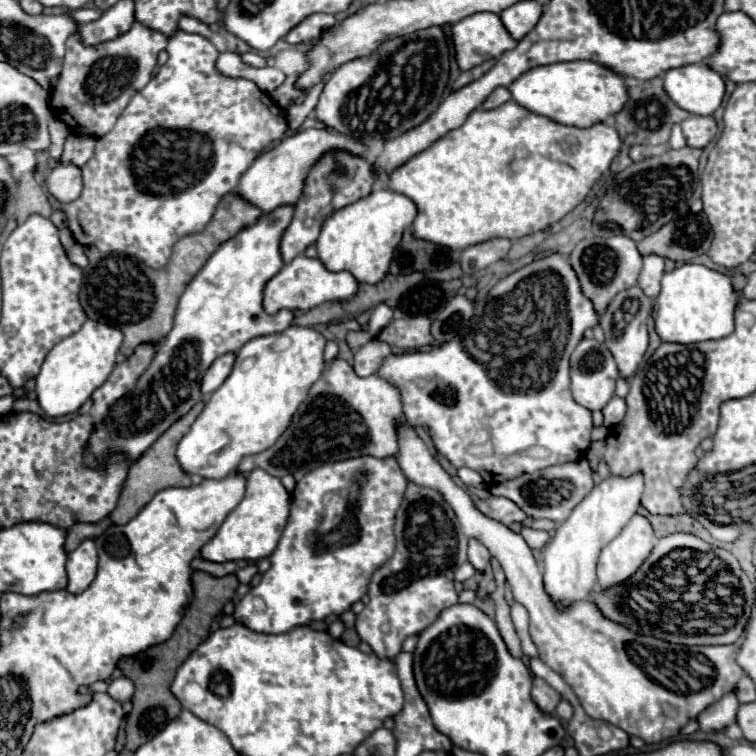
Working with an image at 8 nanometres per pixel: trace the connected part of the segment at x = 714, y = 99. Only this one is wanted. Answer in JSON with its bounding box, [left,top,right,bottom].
[664,63,726,115]

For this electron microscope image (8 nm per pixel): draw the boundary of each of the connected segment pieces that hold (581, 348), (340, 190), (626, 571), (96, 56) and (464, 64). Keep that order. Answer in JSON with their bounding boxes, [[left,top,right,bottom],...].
[[570,339,618,411],[280,151,374,263],[598,515,654,589],[52,23,168,137],[452,13,516,71]]

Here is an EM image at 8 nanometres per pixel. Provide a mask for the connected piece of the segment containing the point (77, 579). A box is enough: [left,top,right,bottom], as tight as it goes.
[66,539,98,593]

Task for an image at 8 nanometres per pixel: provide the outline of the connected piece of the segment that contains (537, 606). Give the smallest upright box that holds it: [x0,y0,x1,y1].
[396,425,744,743]

